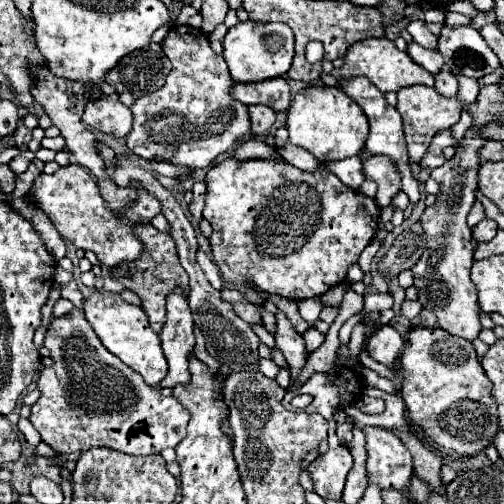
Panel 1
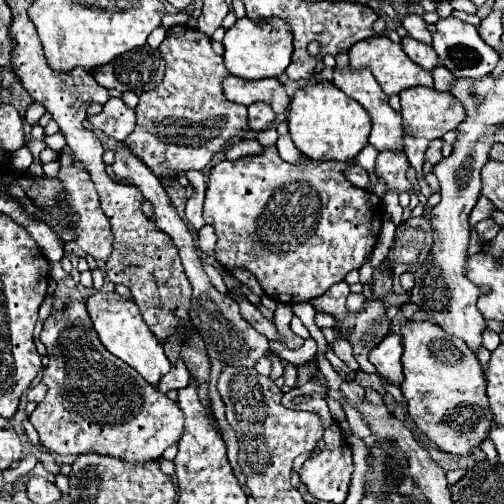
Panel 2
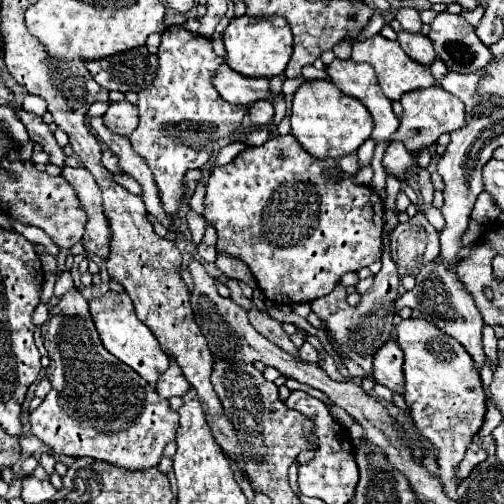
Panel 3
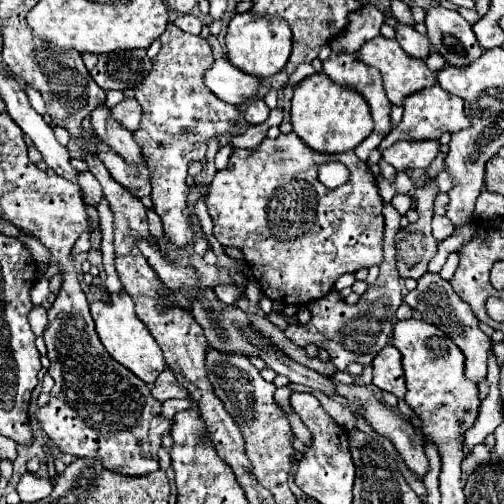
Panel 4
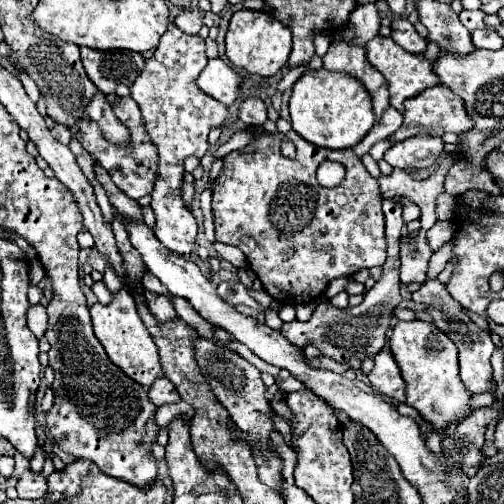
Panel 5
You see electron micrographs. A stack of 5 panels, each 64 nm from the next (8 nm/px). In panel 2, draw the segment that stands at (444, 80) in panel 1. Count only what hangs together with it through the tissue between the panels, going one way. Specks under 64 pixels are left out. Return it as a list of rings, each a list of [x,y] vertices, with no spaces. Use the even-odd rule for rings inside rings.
[[[438,64],[432,70],[432,76],[434,76],[434,88],[436,90],[440,90],[440,92],[448,92],[450,90],[450,84],[454,82],[454,76],[448,72],[448,68],[444,68],[442,64]]]

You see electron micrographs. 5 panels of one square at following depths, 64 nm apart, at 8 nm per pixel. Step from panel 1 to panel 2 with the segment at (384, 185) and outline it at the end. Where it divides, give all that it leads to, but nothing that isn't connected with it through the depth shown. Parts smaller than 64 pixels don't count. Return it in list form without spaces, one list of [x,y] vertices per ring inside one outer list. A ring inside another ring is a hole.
[[[380,152],[374,172],[386,180],[388,190],[396,188],[398,192],[408,192],[408,188],[412,188],[412,184],[406,178],[408,168],[410,164],[404,152]]]

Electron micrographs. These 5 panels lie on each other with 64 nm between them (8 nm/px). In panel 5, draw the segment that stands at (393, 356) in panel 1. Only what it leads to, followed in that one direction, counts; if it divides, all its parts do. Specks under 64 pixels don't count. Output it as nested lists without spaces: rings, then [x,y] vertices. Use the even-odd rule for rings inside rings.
[[[384,348],[382,352],[378,352],[374,356],[374,362],[376,366],[372,368],[372,372],[368,374],[368,380],[370,384],[384,396],[388,398],[394,398],[398,402],[404,402],[406,400],[406,384],[400,376],[400,368],[396,366],[396,360],[392,358],[390,350]]]

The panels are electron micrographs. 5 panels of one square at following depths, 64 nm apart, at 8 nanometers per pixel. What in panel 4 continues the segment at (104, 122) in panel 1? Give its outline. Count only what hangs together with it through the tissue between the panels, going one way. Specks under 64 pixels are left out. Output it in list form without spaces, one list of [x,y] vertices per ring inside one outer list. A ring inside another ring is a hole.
[[[124,98],[120,104],[116,104],[112,108],[112,116],[124,124],[124,128],[128,128],[130,132],[136,132],[138,124],[140,124],[140,116],[142,116],[142,108],[134,98]]]

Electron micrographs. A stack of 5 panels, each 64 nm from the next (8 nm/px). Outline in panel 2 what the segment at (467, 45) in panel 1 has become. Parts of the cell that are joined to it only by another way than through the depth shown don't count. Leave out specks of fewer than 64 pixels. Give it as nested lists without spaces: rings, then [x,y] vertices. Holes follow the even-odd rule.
[[[452,16],[440,18],[436,22],[436,30],[432,32],[432,48],[440,56],[440,62],[454,74],[454,76],[468,76],[468,78],[482,78],[492,72],[498,64],[498,54],[490,48],[478,34],[472,24],[456,20]]]

